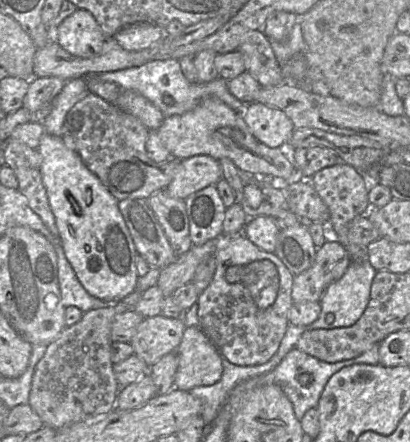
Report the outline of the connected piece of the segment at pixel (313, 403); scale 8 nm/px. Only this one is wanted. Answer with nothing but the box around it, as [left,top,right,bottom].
[242,343,380,421]

